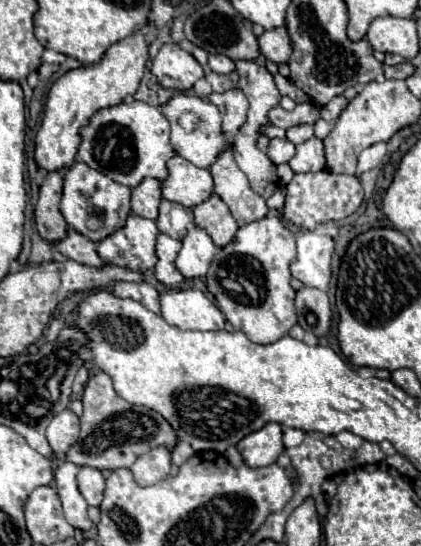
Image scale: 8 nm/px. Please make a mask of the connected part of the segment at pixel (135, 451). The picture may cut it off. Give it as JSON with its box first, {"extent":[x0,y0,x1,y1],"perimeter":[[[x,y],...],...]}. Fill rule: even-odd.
{"extent":[66,372,176,470],"perimeter":[[[94,372],[82,394],[84,402],[84,436],[66,454],[66,462],[76,466],[90,466],[96,470],[128,468],[142,454],[148,454],[156,446],[166,446],[170,452],[176,448],[176,430],[158,412],[146,406],[128,404],[112,386],[112,380],[104,372]]]}

